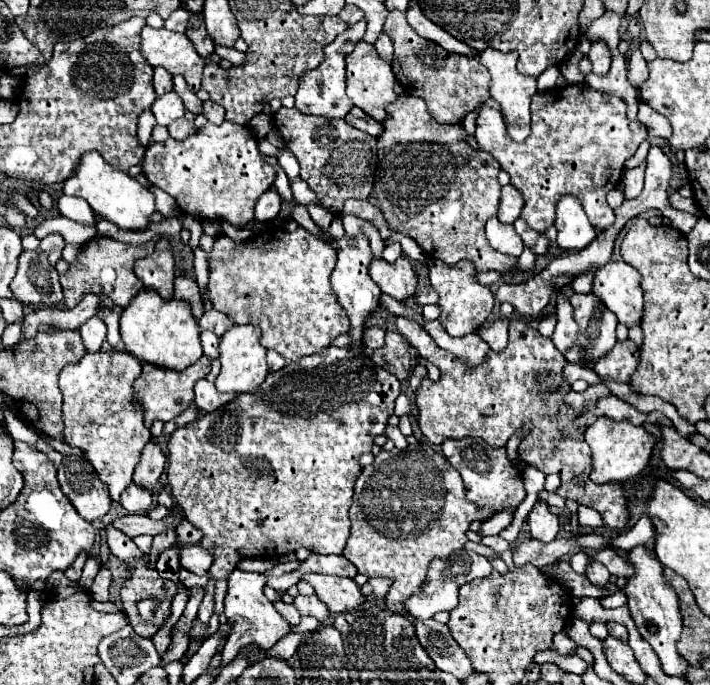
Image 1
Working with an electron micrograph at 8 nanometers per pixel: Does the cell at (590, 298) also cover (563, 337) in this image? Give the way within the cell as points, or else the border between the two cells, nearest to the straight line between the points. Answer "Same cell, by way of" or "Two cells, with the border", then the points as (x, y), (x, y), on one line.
Two cells, with the border (569, 300), (574, 309), (574, 318), (580, 327), (577, 343), (584, 347), (585, 362)

